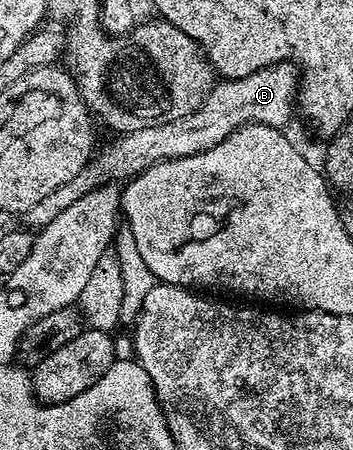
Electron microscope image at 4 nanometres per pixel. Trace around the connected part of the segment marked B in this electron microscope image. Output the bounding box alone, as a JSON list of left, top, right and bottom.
[23,61,300,230]

